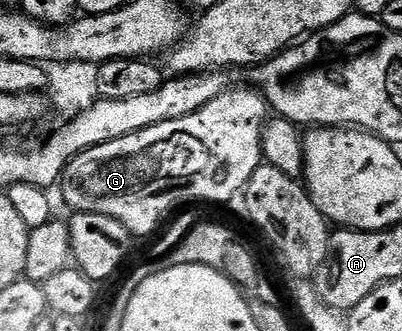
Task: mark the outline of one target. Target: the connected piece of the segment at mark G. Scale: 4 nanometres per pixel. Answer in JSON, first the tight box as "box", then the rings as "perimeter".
{"box":[62,86,270,238],"perimeter":[[[245,86],[224,90],[222,96],[210,100],[198,112],[182,116],[182,120],[166,120],[82,152],[62,175],[64,198],[73,206],[71,209],[113,217],[128,229],[129,235],[144,238],[159,228],[160,221],[171,210],[187,202],[228,202],[235,194],[237,197],[262,164],[264,124],[270,117],[270,107],[263,94]]]}

